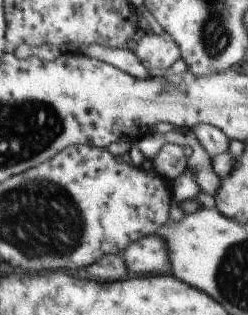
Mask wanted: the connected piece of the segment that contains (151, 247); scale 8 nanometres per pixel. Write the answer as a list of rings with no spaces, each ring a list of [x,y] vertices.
[[[157,234],[143,237],[141,241],[135,241],[120,255],[123,257],[127,269],[135,275],[169,273],[169,269],[171,269],[167,241],[163,241]]]

